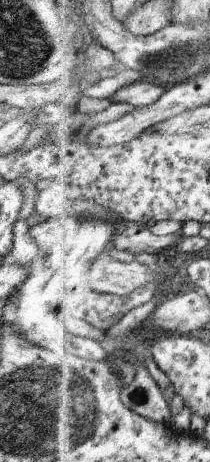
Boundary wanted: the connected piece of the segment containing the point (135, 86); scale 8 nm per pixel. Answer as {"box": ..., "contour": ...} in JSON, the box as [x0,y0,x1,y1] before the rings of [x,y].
{"box":[108,80,167,107],"contour":[[[140,80],[123,85],[112,96],[108,102],[127,103],[138,107],[148,107],[156,103],[167,91],[161,85],[149,80]]]}

